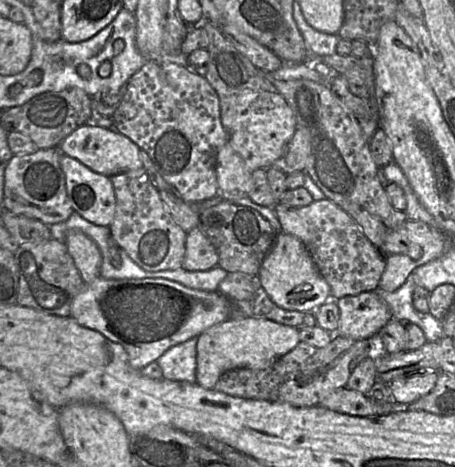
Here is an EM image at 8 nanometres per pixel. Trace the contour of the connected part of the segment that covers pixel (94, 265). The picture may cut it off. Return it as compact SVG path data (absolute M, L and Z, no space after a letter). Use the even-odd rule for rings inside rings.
M70 230L66 234L64 242L83 282L87 284L98 277L102 256L95 241L79 230Z

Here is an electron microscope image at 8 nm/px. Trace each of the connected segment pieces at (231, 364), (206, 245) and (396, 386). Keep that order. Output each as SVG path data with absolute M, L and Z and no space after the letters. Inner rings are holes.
M230 317L198 336L197 383L205 389L214 389L219 378L228 371L239 368L265 369L293 350L299 342L298 328L265 318Z
M199 228L187 232L182 268L189 271L208 270L218 266L218 260L214 245Z
M426 370L410 377L397 378L388 384L391 397L398 405L409 405L430 393L439 371Z

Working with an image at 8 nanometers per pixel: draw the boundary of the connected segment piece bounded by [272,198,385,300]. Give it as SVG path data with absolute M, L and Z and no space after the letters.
M324 198L303 207L289 207L277 202L272 208L281 232L296 236L307 248L320 275L330 287L332 300L378 289L385 269L383 254L339 205Z

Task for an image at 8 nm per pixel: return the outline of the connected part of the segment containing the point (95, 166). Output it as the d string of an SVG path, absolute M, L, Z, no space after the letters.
M85 124L74 130L59 145L60 153L72 157L94 172L108 177L142 168L141 150L128 137L115 129L107 129L99 126Z

